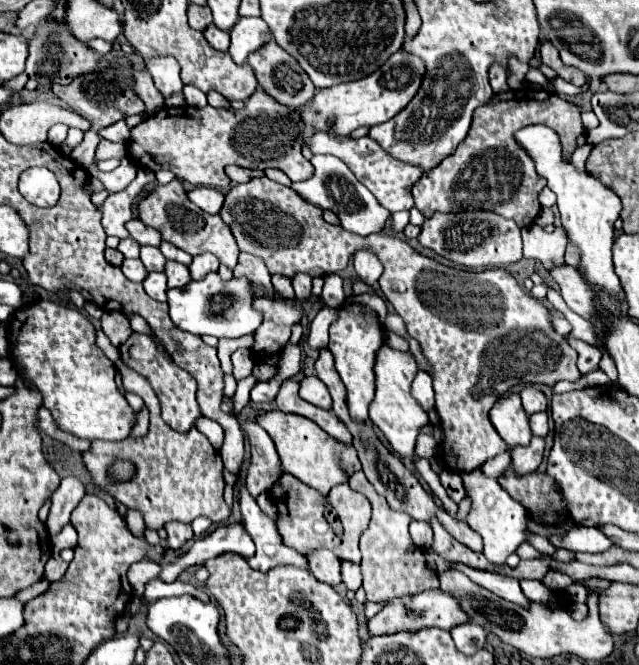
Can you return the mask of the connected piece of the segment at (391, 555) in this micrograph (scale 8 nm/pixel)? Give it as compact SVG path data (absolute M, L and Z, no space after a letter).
M363 470L353 474L349 478L349 486L353 490L359 490L365 494L371 504L373 504L373 518L367 528L367 532L361 536L361 572L363 572L363 588L367 592L367 600L379 602L379 600L389 600L395 596L405 596L405 594L417 594L425 590L437 590L439 588L439 578L435 572L431 572L425 564L423 554L417 550L417 546L409 538L409 522L411 518L407 514L393 512L385 498L381 498L373 484L365 478Z

